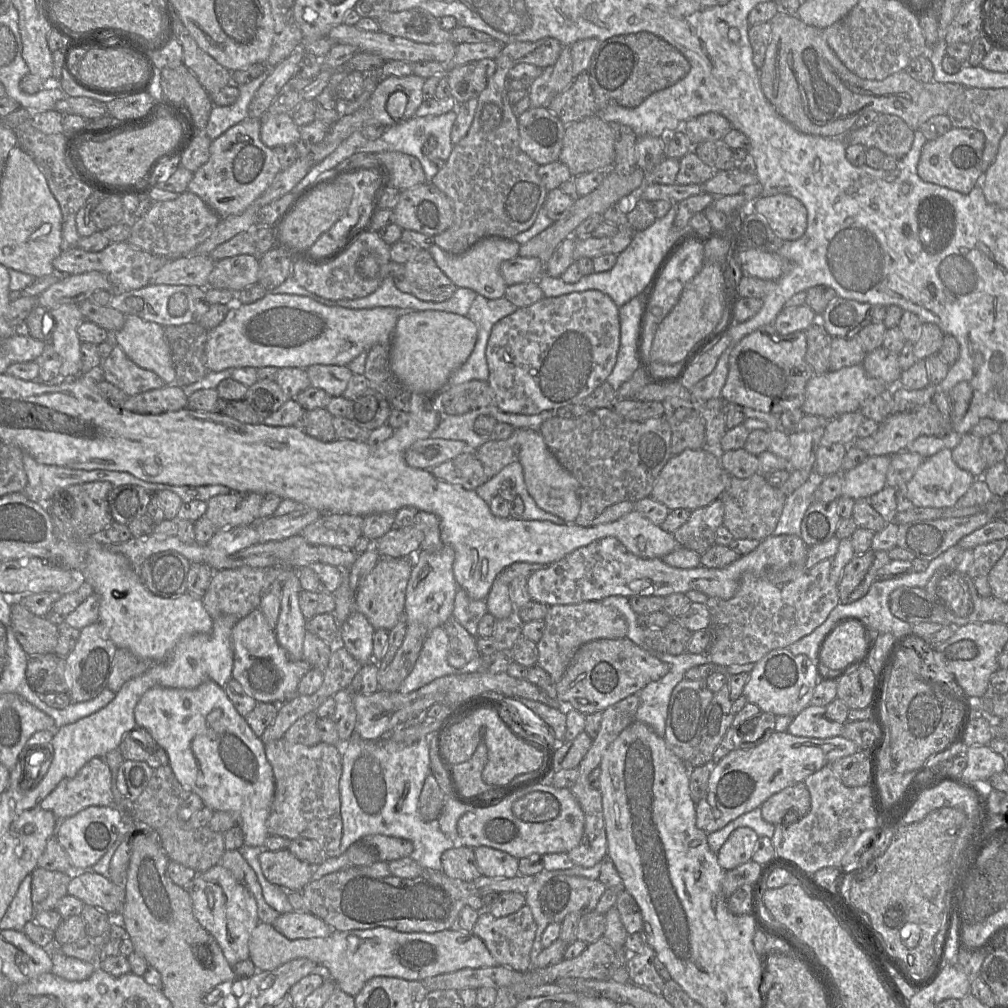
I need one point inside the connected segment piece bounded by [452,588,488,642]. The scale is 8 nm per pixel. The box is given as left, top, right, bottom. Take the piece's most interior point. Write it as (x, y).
(468, 612)

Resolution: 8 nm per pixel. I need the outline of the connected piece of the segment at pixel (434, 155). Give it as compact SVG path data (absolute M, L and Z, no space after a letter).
M457 107L442 115L414 116L409 120L387 127L382 136L375 140L368 140L363 137L359 130L355 131L324 160L313 165L296 189L301 187L302 190L305 190L318 180L317 178L320 174L335 169L339 163L356 153L379 153L385 151L397 151L416 157L423 167L426 182L431 183L431 180L439 171L439 168L434 164L434 159L446 161L451 154L453 148L451 129L456 117Z

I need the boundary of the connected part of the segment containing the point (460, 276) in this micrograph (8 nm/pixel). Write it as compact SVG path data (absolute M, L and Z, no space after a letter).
M486 237L459 255L449 254L435 244L428 251L437 266L457 288L470 288L477 294L493 300L504 297L507 288L507 284L501 275L500 266L504 261L518 256L519 248L520 244L513 239Z

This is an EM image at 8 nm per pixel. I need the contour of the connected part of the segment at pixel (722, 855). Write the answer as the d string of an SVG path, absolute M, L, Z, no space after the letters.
M749 827L734 830L716 854L719 865L728 871L750 861L758 838Z

